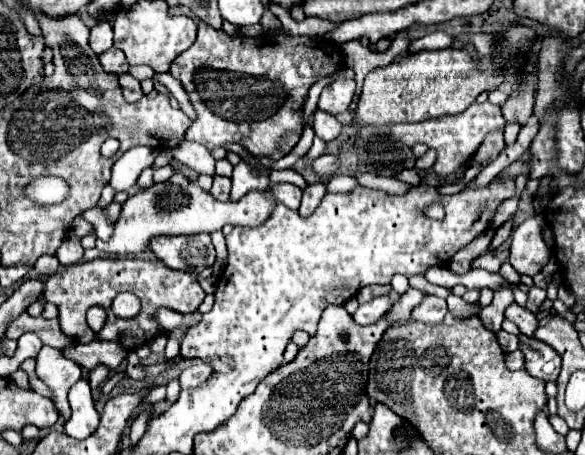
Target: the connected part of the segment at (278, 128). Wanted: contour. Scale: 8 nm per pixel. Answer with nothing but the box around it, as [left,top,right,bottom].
[169,20,337,158]

